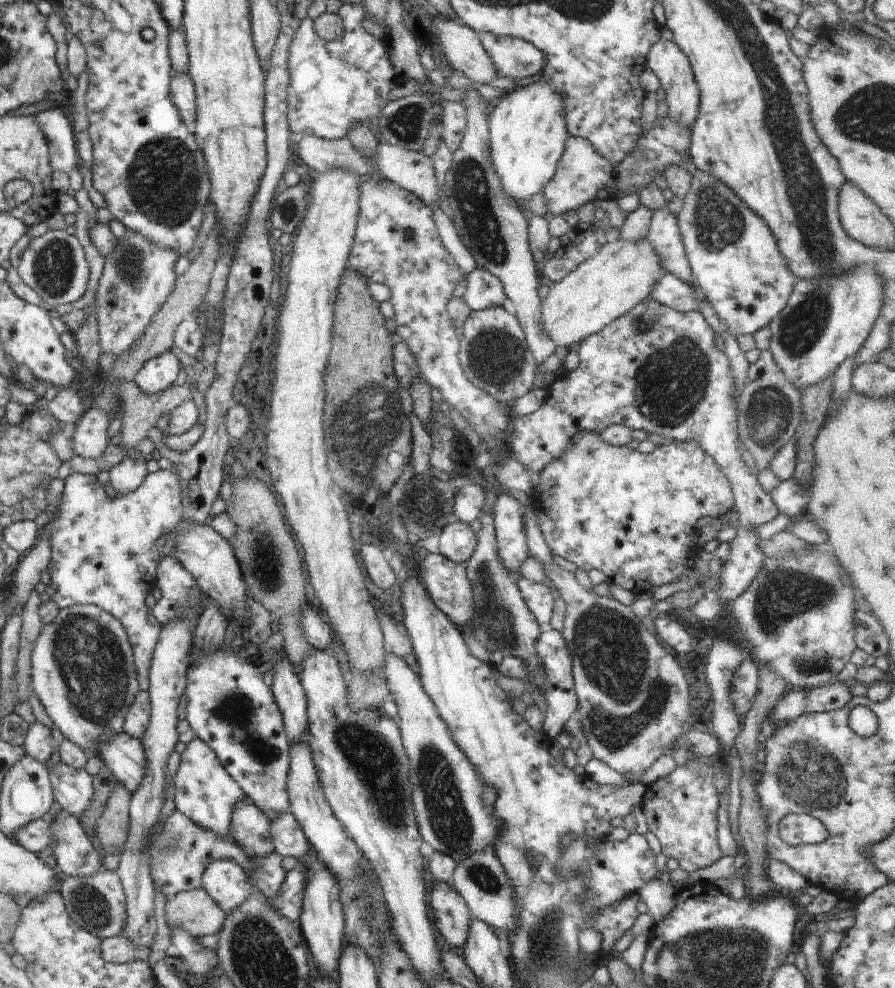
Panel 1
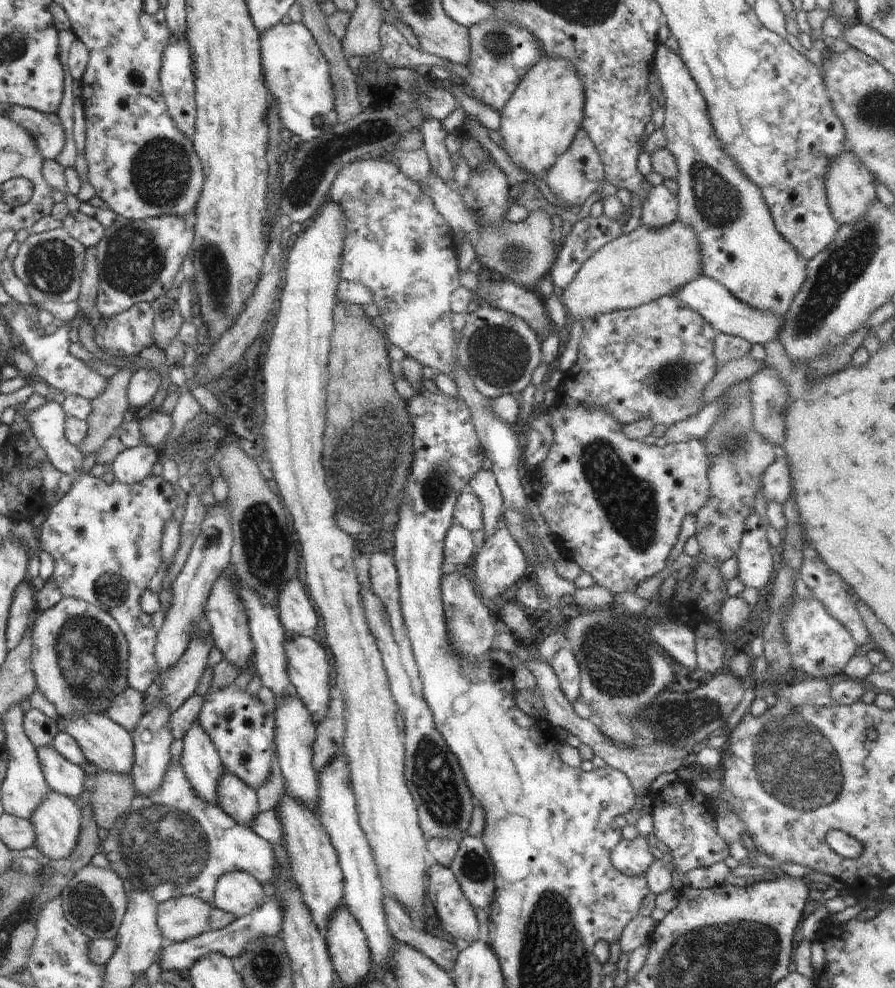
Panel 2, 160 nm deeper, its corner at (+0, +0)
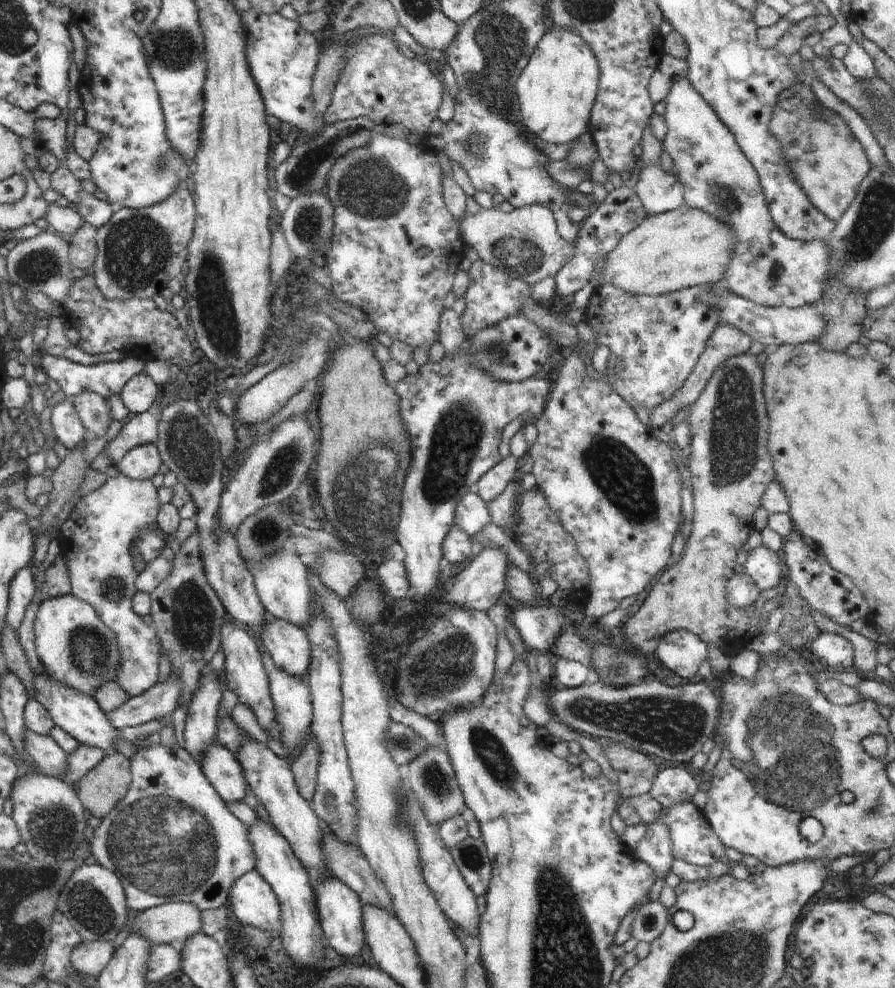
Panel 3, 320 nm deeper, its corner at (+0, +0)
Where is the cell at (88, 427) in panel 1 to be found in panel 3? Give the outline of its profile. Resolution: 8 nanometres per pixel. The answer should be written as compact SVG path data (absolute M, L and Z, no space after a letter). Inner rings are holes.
M67 398L53 407L51 424L57 439L70 451L80 446L87 438L80 417Z

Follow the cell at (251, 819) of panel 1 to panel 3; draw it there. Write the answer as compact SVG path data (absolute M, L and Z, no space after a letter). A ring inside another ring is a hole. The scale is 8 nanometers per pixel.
M217 740L202 753L199 764L208 782L225 802L243 801L246 796L246 779L240 763L226 747Z

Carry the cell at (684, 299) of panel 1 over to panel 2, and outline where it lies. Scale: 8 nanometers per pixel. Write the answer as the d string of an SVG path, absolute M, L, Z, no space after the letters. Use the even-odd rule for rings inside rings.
M704 275L686 283L674 295L682 302L682 306L695 310L720 333L743 338L751 345L761 344L764 346L767 342L778 339L784 324L784 315L759 311L745 305L745 302L739 301L725 286Z

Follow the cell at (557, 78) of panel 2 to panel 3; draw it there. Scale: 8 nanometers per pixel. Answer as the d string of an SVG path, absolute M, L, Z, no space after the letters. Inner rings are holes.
M549 26L530 55L528 64L522 69L515 84L515 91L521 108L519 120L522 126L527 128L527 132L552 144L575 141L584 133L588 133L591 108L599 91L599 60L579 34Z

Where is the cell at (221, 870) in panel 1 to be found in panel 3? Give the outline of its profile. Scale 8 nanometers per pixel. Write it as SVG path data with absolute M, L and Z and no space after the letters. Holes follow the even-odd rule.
M255 870L243 874L233 882L226 905L229 904L242 924L252 925L261 931L268 931L274 936L280 934L282 919L279 900L272 887Z

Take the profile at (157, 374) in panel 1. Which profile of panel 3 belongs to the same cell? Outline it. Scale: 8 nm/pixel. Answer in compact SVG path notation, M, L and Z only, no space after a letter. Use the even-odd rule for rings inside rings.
M134 375L120 392L120 398L129 412L135 415L154 409L154 400L158 396L158 386L150 375Z

